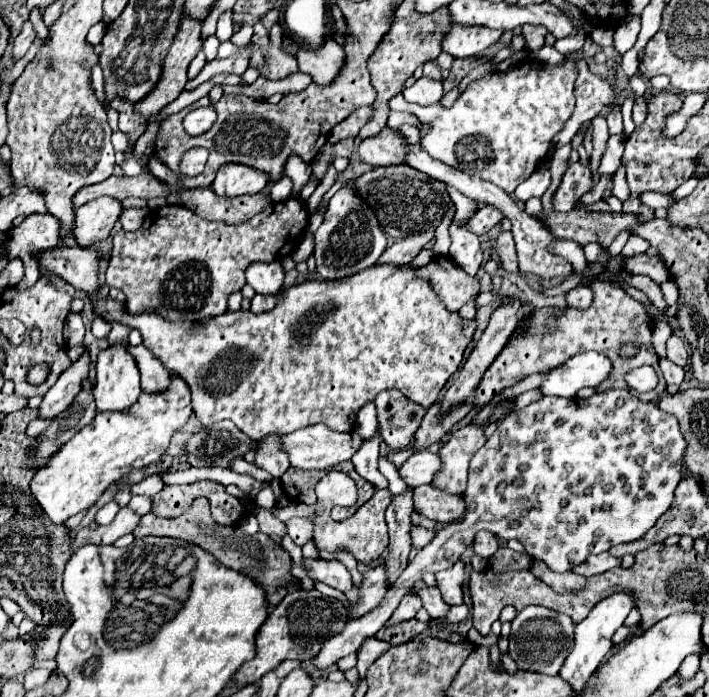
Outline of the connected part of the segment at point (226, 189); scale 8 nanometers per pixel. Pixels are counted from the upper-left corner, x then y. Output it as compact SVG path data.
M227 163L217 171L211 189L223 197L235 197L243 193L257 193L267 185L267 181L269 175L265 171L255 171L255 167L239 163Z

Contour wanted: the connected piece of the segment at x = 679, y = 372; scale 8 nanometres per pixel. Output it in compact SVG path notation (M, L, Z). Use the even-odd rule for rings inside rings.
M663 357L659 361L659 369L663 371L663 377L665 377L667 385L671 385L671 383L673 385L681 385L681 381L683 381L683 369L679 365L675 365L667 357Z

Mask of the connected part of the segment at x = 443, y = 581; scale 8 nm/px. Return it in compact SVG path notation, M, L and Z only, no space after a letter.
M457 561L453 567L439 571L437 577L437 585L441 589L441 595L445 599L445 603L449 605L461 605L463 603L463 587L465 587L465 561Z

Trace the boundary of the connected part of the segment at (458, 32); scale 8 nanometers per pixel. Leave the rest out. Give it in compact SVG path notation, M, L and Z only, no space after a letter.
M453 27L443 39L443 51L453 57L471 57L499 41L503 31L489 27Z

